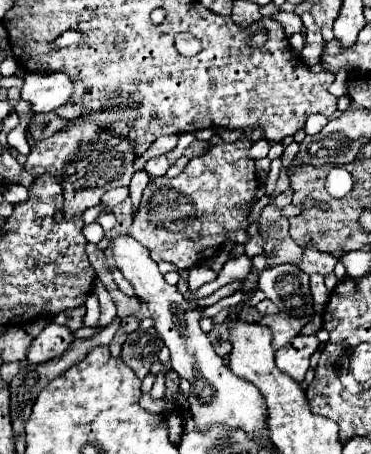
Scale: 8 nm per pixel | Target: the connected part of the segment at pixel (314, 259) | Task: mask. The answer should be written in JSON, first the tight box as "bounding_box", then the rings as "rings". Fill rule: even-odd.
{"bounding_box":[297,247,337,275],"rings":[[[305,247],[303,255],[301,255],[301,261],[299,261],[297,267],[303,273],[307,273],[307,275],[315,275],[315,273],[327,275],[327,273],[331,273],[335,269],[335,263],[337,263],[337,259],[333,255],[321,253],[321,251],[313,249],[313,247]]]}

